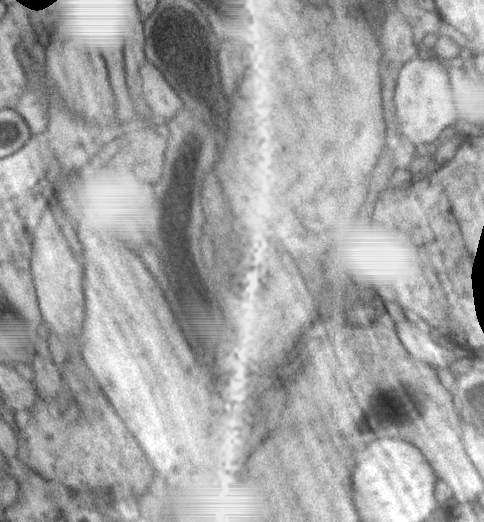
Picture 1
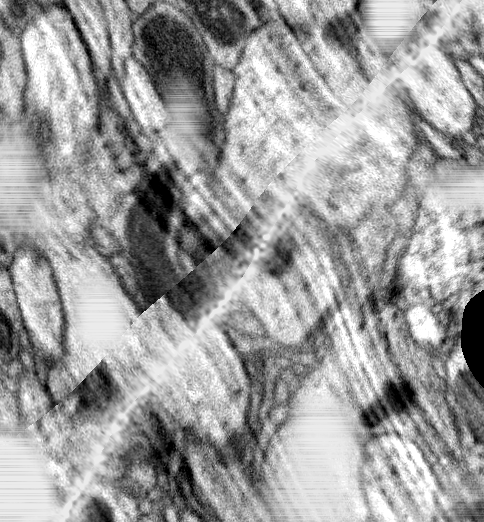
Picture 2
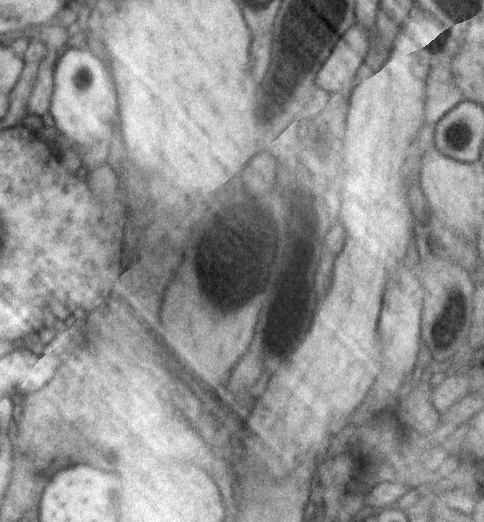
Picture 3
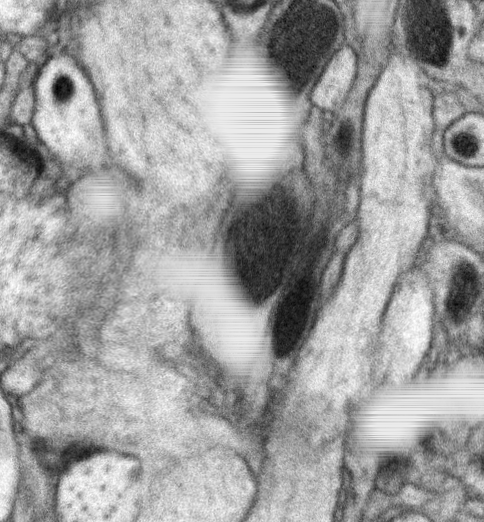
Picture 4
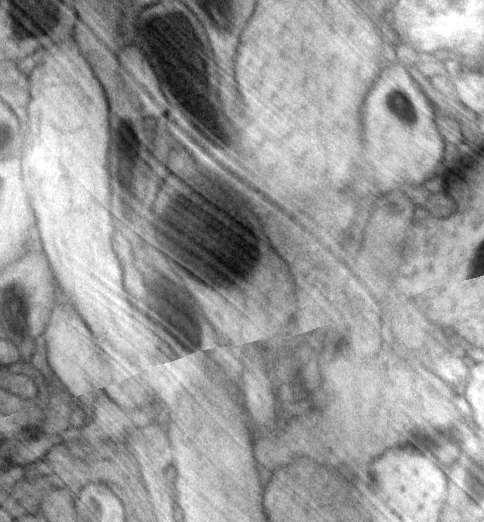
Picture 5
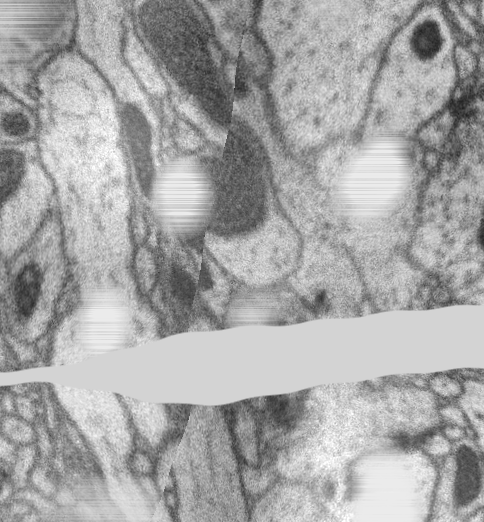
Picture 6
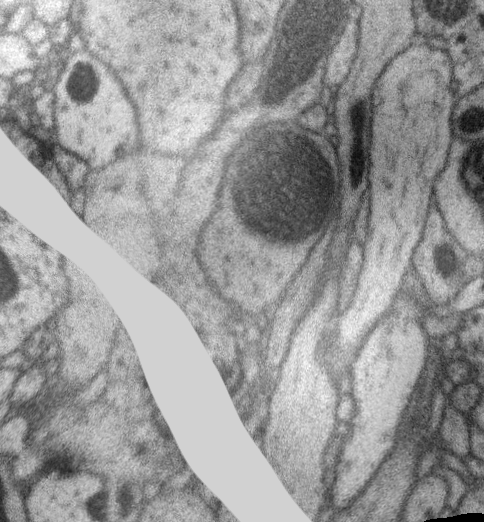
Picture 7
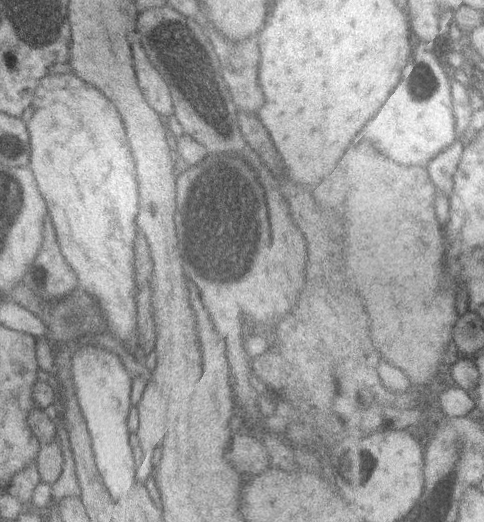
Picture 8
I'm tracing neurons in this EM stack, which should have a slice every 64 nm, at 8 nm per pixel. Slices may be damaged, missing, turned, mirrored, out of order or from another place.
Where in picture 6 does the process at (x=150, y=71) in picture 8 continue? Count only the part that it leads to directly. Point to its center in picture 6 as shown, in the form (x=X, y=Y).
(x=135, y=56)

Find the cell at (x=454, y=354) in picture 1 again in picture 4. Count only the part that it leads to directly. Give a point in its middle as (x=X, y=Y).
(x=20, y=377)

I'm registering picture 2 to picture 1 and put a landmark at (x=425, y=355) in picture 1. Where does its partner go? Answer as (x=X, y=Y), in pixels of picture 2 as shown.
(x=422, y=333)

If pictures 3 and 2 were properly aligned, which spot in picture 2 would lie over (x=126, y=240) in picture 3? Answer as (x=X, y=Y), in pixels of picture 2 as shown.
(x=410, y=228)

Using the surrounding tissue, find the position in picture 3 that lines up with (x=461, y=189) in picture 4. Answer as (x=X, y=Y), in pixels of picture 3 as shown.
(x=449, y=191)

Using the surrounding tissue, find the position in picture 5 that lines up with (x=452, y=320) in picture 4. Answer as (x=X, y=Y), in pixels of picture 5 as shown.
(x=25, y=345)

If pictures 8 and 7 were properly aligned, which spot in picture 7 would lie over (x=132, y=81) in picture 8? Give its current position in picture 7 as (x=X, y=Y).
(x=356, y=54)

